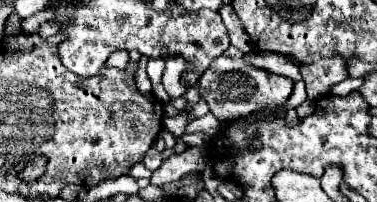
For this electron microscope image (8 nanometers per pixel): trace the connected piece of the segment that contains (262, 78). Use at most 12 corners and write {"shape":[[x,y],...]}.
{"shape":[[243,53],[221,55],[199,79],[221,121],[279,107],[293,81]]}

